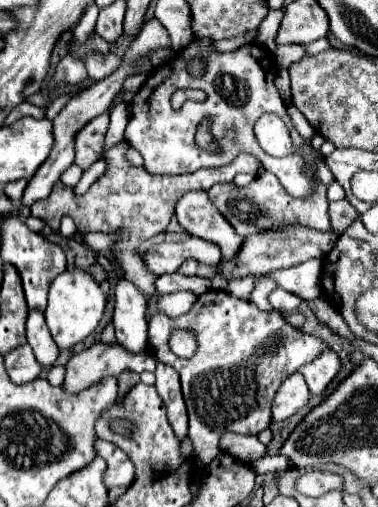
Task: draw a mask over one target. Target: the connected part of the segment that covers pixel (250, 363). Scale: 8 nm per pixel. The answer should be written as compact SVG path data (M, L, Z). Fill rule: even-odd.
M210 289L198 295L192 311L170 319L160 313L148 323L148 339L154 347L154 357L172 365L180 373L182 393L188 407L194 455L208 465L218 455L218 439L226 431L240 435L256 435L270 425L270 403L280 383L296 373L304 363L310 363L328 345L318 337L306 335L286 323L280 311L260 311L252 301L238 299L228 291ZM172 329L194 329L198 337L198 351L192 359L182 359L168 347Z

